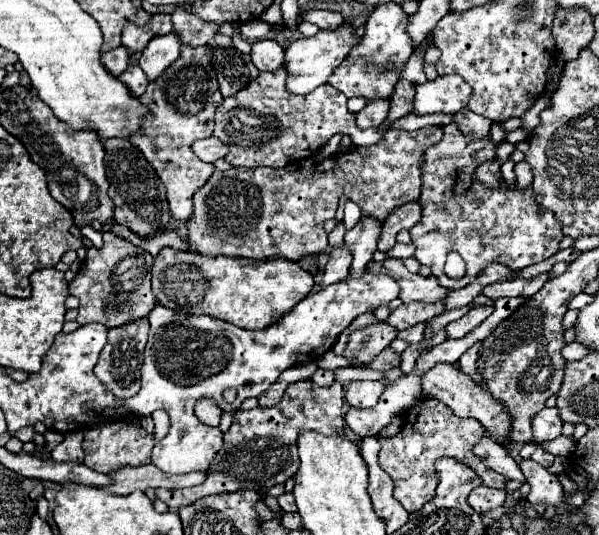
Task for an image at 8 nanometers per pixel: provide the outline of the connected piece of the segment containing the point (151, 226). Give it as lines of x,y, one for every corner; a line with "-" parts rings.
109,138
103,144
105,148
105,174
109,180
109,198
115,204
115,220
127,224
139,236
151,236
159,230
169,228
169,204
165,198
165,186
145,160
145,156
129,140

